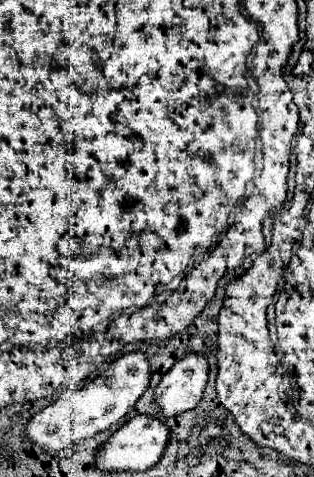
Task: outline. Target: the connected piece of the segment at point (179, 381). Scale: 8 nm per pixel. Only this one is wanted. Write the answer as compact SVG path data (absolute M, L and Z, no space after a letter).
M188 354L178 360L160 380L154 390L154 404L164 418L196 408L208 380L208 360L204 356Z

